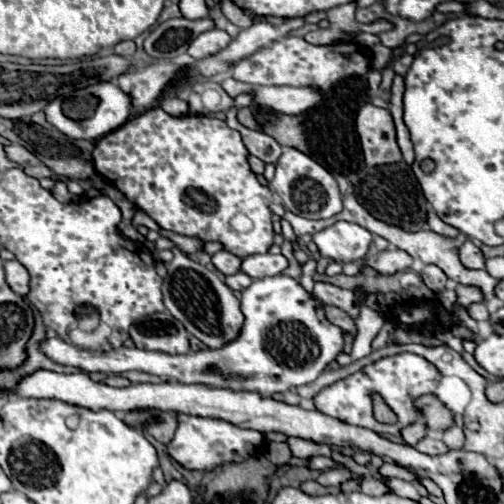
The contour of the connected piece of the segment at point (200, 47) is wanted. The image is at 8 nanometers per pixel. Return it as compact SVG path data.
M213 28L213 30L207 30L203 34L199 34L191 46L189 46L189 54L197 60L197 58L209 58L209 54L217 54L217 50L223 50L225 46L229 46L231 42L231 36L225 32L225 30L219 30L219 28Z

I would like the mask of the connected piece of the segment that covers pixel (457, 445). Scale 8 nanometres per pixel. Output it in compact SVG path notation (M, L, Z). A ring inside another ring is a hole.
M451 426L443 432L443 442L449 449L461 450L463 444L465 444L465 436L463 436L463 430L457 428L457 426Z

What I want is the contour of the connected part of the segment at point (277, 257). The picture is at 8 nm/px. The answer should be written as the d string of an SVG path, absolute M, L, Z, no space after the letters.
M251 254L241 260L241 270L251 278L267 278L281 274L287 268L287 258L283 254Z

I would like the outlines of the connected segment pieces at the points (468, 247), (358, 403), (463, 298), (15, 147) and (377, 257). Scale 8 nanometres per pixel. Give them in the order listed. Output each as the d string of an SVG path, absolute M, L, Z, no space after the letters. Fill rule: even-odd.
M467 240L461 248L459 248L459 258L461 258L461 264L469 270L481 270L485 268L485 258L479 250L479 246L475 246L471 240Z
M401 352L401 354L393 354L393 356L385 356L369 366L365 366L363 370L323 388L315 398L313 404L319 412L333 416L345 424L353 424L353 426L361 426L361 428L369 428L377 434L393 434L399 436L399 432L417 422L421 418L421 410L417 410L415 400L421 394L429 394L435 392L437 384L441 380L441 372L425 358L417 356L417 354L409 354L409 352ZM371 392L381 394L381 398L389 404L389 408L397 414L397 422L395 424L381 424L375 420L373 416L373 404L371 404Z
M459 284L457 286L457 298L459 298L461 306L467 306L471 302L481 302L481 292L477 288L473 288L473 286Z
M9 144L9 146L5 146L3 150L5 150L7 158L9 158L11 162L19 164L19 166L27 166L27 164L37 166L37 164L39 164L39 160L37 160L29 150L25 150L25 148L19 146L19 144Z
M383 250L379 254L369 254L365 264L377 270L381 276L393 276L399 270L407 270L411 266L411 256L403 250Z

